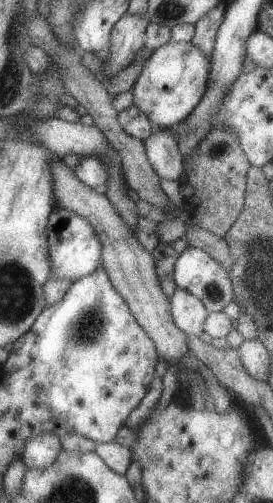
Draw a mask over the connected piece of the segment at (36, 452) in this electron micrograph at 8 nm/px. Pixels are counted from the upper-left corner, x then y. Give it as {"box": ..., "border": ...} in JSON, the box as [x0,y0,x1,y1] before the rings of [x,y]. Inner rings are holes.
{"box":[20,432,63,470],"border":[[[49,432],[33,434],[31,438],[25,440],[20,460],[27,469],[45,470],[53,459],[57,458],[62,448],[63,444],[59,442],[59,437],[55,434],[49,434]]]}

